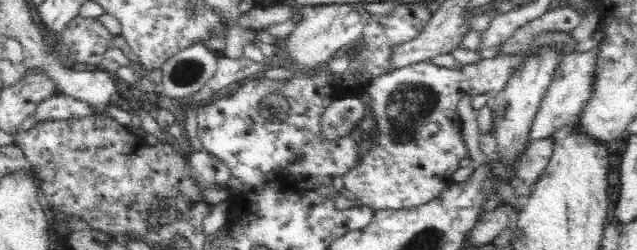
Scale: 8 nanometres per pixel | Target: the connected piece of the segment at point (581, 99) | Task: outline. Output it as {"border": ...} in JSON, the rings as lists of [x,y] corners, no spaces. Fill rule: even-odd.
{"border":[[[594,48],[586,53],[572,52],[561,58],[554,78],[547,88],[546,94],[543,94],[540,106],[527,134],[526,147],[532,142],[552,136],[552,133],[562,128],[562,126],[577,124],[583,106],[590,98],[590,93],[594,86],[596,56],[598,56],[598,49]]]}

